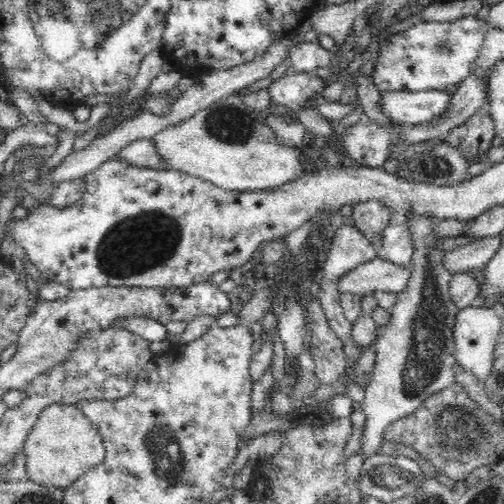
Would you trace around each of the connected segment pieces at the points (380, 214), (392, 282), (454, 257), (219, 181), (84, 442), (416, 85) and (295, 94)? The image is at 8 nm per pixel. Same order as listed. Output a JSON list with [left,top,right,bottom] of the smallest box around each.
[[349,200,393,239],[338,255,412,295],[443,237,501,274],[152,93,304,192],[23,403,105,490],[371,14,489,94],[267,71,330,113]]

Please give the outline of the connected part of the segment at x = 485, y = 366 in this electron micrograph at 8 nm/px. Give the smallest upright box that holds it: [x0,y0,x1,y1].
[453,304,502,382]

